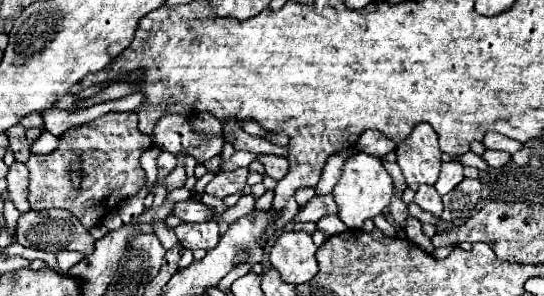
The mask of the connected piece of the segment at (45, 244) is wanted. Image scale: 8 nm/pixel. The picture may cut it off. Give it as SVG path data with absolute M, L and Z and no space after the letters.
M31 210L27 214L21 214L19 224L17 224L17 242L25 248L37 248L37 250L47 250L47 252L61 252L61 250L77 250L83 254L93 252L93 236L81 226L77 218L69 210Z

